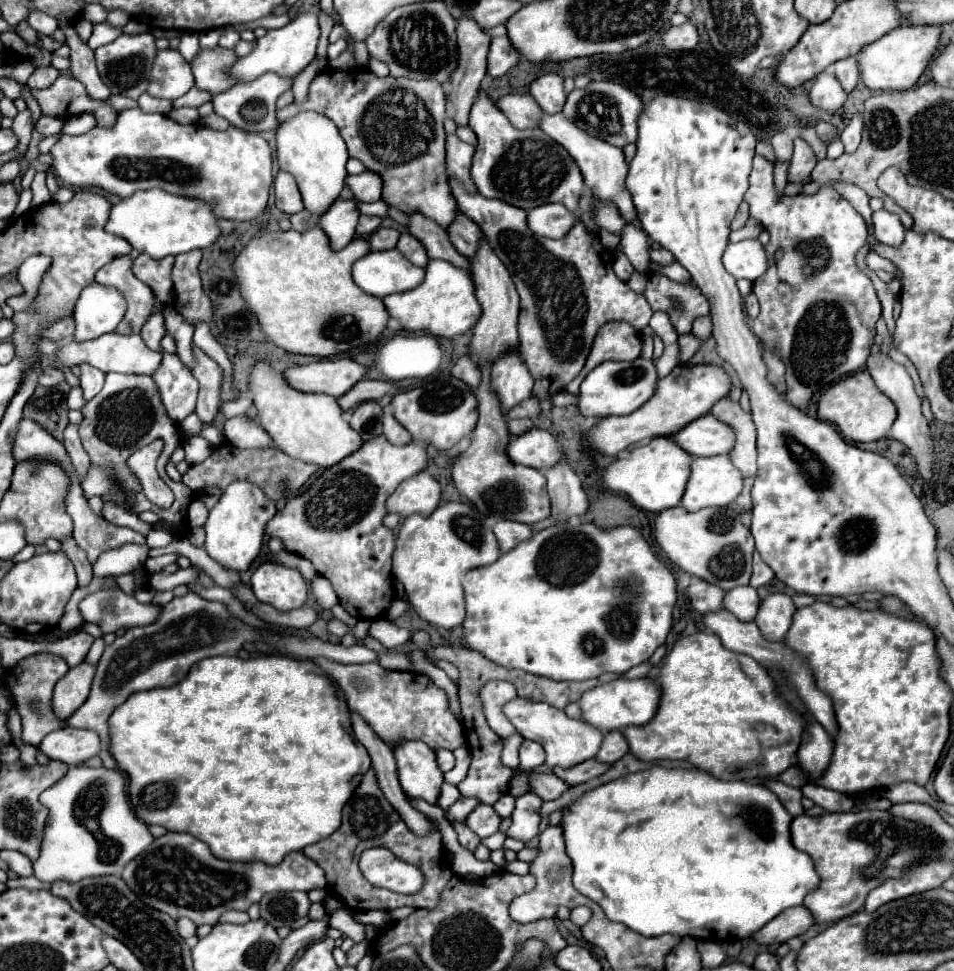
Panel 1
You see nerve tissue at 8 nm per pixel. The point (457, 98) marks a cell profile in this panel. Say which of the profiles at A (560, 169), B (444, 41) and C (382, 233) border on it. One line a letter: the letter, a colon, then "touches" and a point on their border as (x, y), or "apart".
A: touches (470, 109)
B: touches (457, 53)
C: apart

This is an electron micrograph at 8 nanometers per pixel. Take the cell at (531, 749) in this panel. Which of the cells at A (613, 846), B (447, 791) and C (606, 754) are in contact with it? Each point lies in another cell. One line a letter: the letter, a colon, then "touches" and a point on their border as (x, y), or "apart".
A: apart
B: apart
C: apart

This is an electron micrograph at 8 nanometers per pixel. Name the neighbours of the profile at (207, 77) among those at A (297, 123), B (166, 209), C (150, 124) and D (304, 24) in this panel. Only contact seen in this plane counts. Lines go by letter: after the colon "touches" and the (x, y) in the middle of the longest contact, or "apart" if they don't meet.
A: apart
B: apart
C: apart
D: touches (227, 73)

